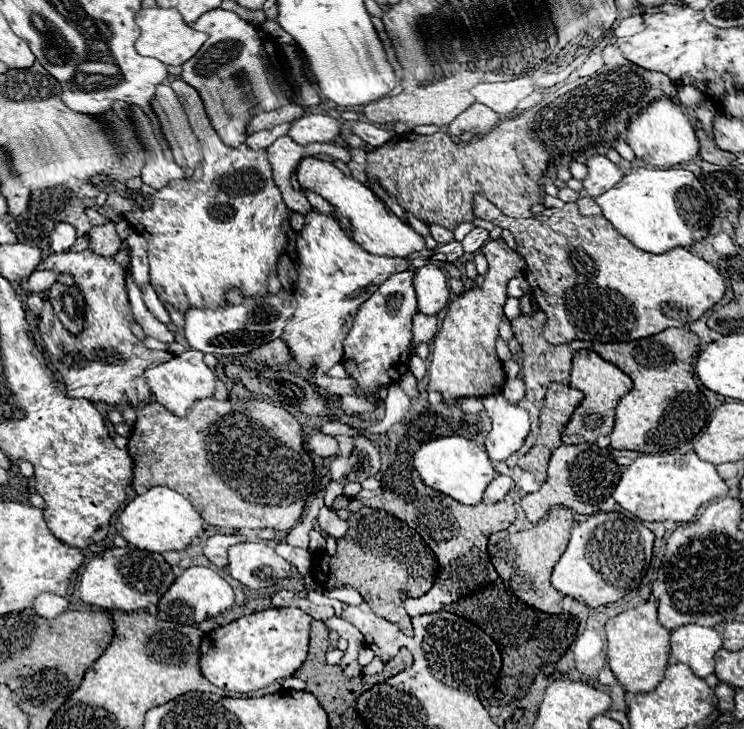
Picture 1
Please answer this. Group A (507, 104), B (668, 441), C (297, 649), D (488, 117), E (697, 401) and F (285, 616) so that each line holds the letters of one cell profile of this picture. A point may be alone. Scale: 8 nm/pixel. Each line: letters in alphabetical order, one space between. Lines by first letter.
A
B E
C F
D

